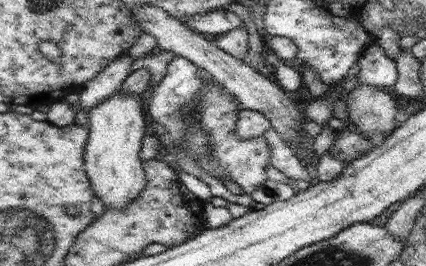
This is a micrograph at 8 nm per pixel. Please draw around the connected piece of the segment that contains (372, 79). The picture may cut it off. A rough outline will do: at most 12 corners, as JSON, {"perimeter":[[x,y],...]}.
{"perimeter":[[373,44],[359,57],[358,86],[393,87],[398,68]]}

